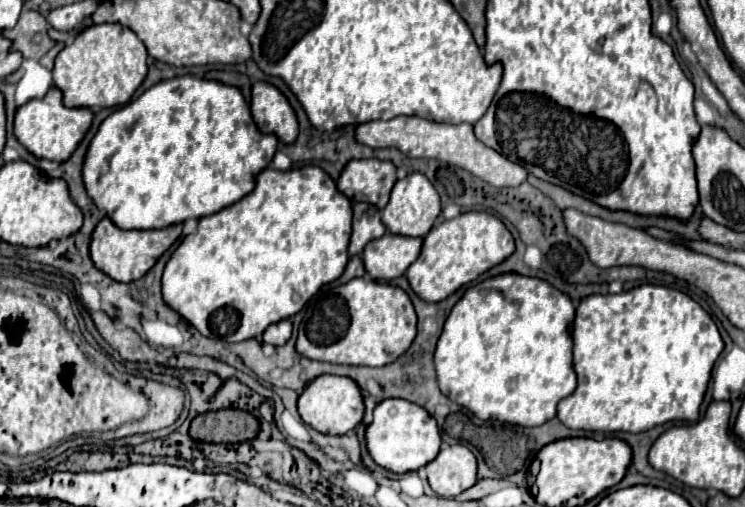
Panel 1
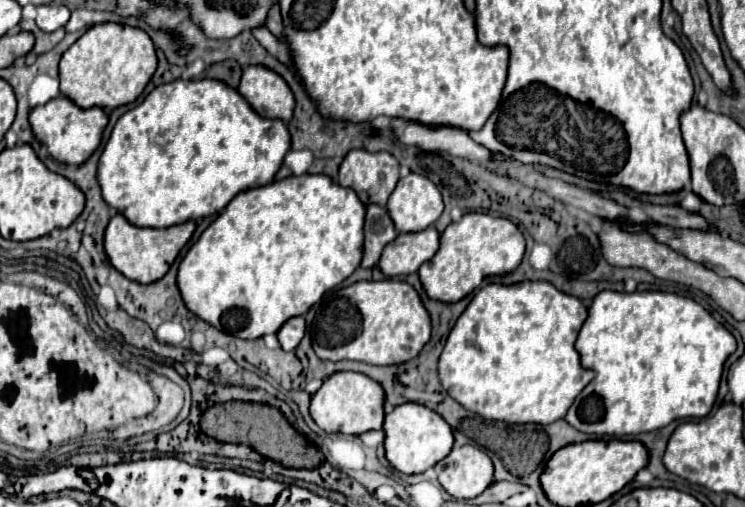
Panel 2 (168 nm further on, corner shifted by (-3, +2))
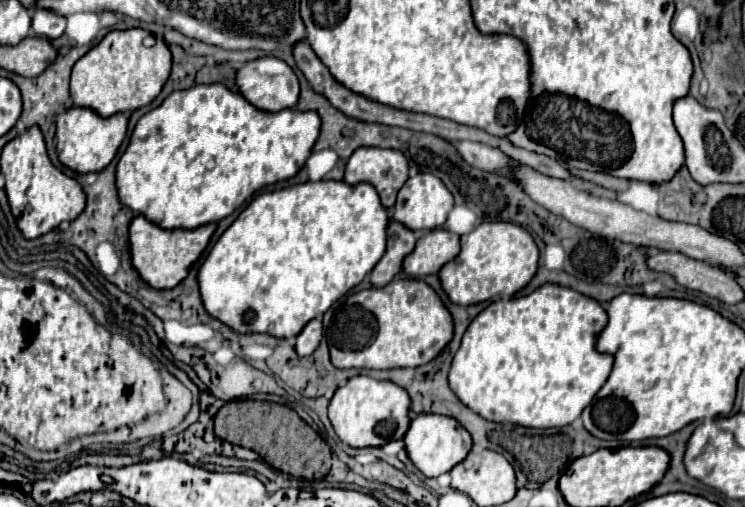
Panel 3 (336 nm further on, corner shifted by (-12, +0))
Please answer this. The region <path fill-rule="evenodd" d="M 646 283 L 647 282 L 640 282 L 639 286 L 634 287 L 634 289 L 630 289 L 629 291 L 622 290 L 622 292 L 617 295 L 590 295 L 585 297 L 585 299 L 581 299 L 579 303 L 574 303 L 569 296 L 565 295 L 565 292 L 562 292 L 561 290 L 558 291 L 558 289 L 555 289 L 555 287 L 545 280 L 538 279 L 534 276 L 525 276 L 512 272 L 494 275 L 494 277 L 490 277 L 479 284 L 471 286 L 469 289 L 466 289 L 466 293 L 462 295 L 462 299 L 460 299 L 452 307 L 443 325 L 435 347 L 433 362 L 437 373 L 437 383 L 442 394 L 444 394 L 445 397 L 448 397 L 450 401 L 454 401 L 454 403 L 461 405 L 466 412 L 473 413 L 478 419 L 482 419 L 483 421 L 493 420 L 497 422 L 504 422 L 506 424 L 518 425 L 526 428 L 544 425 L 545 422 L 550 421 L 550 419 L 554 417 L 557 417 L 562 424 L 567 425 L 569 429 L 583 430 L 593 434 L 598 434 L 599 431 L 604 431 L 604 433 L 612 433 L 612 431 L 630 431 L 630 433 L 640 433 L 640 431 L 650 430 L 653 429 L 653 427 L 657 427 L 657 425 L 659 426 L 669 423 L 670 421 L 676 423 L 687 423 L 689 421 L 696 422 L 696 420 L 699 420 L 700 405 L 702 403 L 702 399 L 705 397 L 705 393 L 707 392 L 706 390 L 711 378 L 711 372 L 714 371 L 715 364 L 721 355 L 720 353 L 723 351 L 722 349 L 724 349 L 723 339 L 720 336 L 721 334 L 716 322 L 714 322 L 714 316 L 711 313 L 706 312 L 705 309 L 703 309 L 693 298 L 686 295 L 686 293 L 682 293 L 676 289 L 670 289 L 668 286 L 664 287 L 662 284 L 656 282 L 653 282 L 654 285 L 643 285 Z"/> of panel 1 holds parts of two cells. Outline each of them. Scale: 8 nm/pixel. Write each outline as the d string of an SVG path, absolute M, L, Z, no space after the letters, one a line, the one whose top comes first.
M502 273L466 289L451 309L439 335L433 362L442 394L483 421L536 427L557 417L557 406L577 386L571 329L576 303L545 280Z
M640 282L639 286L629 291L622 290L615 294L594 294L581 299L576 303L575 318L571 329L573 339L573 368L577 375L577 386L575 391L562 399L557 406L557 419L569 427L569 429L583 430L598 434L599 431L612 433L612 431L630 431L640 433L665 423L687 423L696 422L700 416L700 405L707 392L707 386L714 371L715 364L720 353L724 349L723 339L720 336L719 328L714 322L714 316L706 312L693 298L676 289L664 287L662 284L653 282L654 285L643 285L647 282Z

